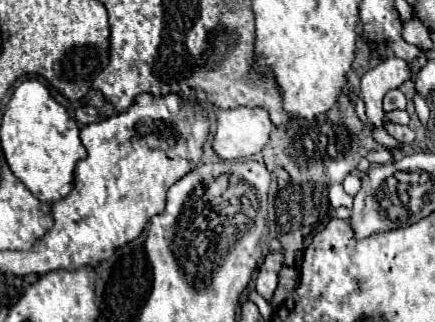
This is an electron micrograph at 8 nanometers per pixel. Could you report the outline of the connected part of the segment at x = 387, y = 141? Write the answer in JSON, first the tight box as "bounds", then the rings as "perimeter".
{"bounds":[371,127,397,149],"perimeter":[[[373,127],[371,135],[373,135],[373,139],[375,139],[379,145],[383,145],[383,147],[387,147],[387,149],[395,149],[395,147],[397,147],[397,141],[385,131],[385,127]]]}

